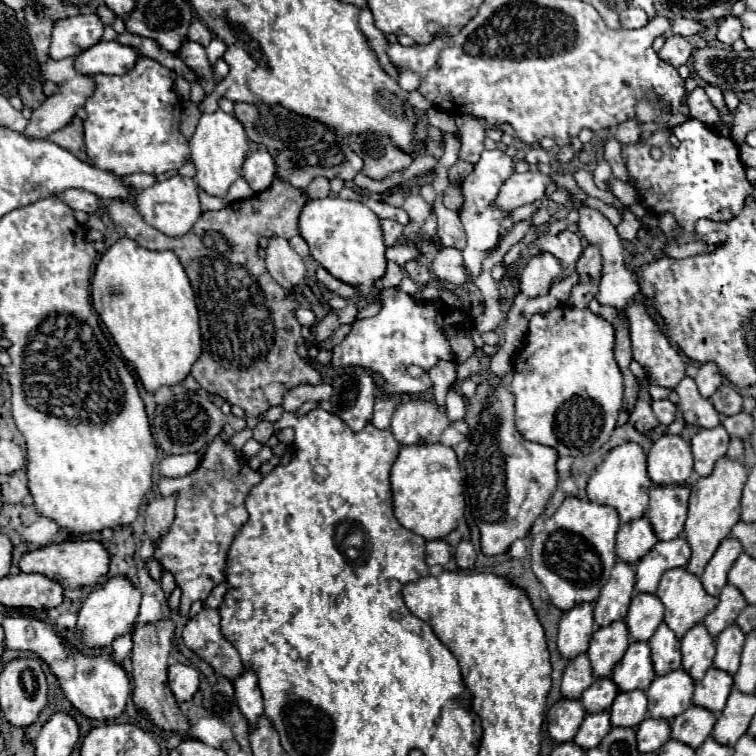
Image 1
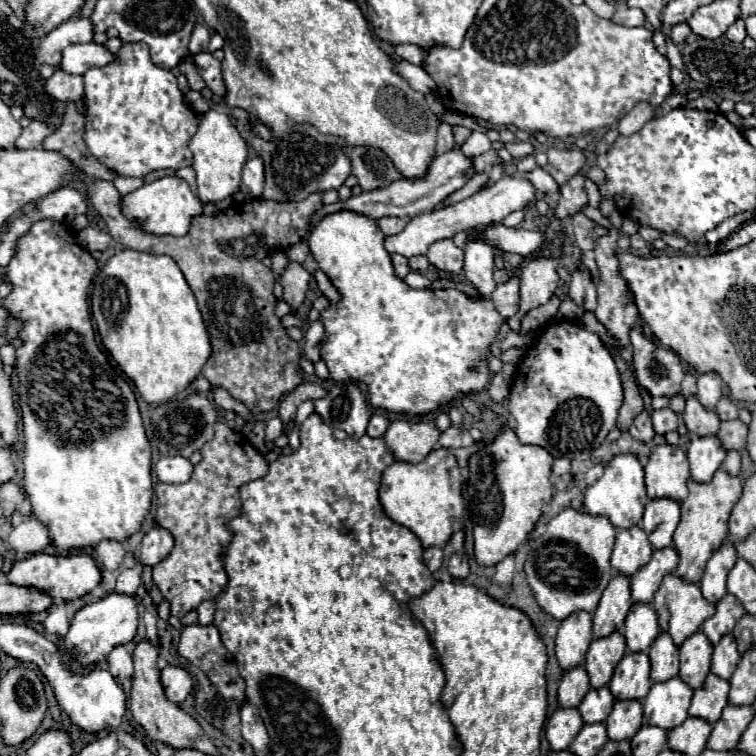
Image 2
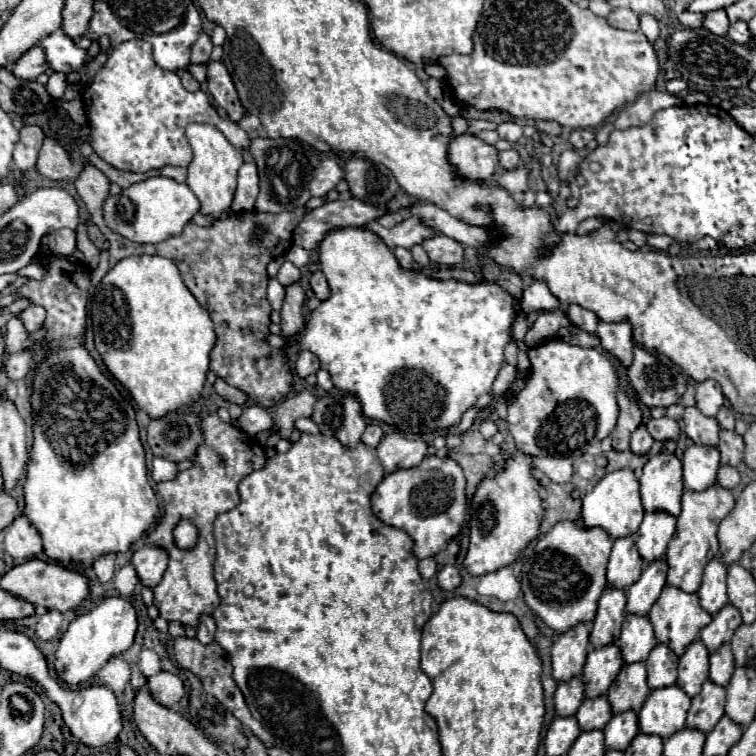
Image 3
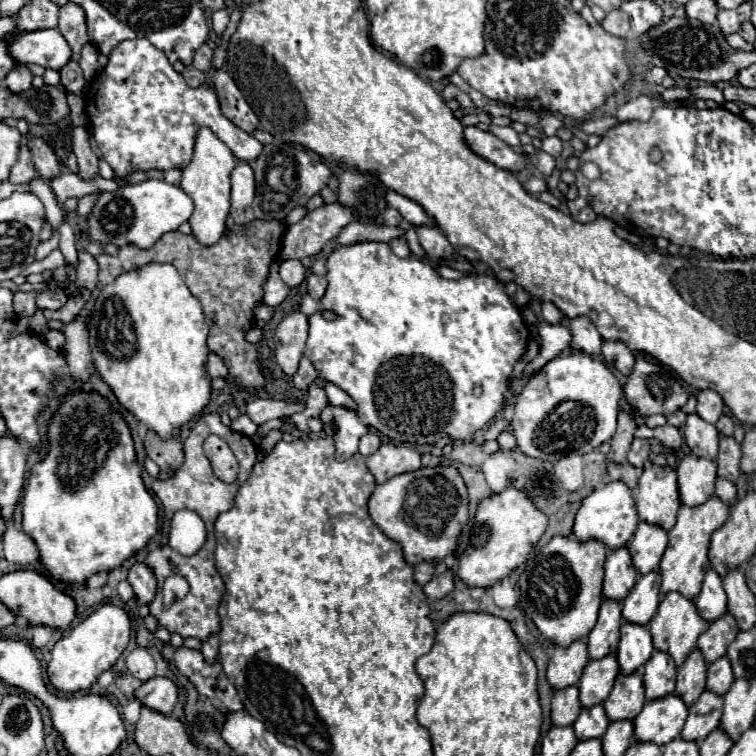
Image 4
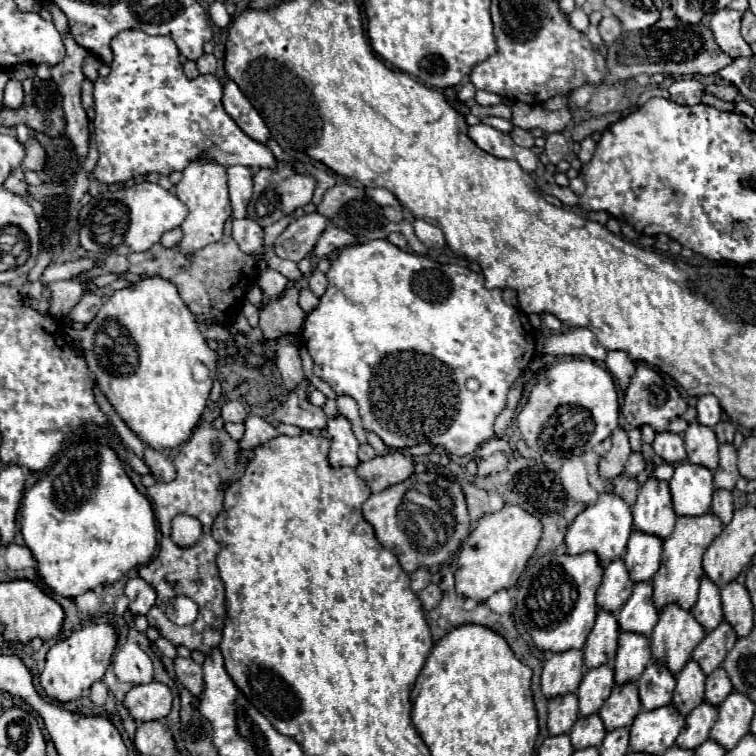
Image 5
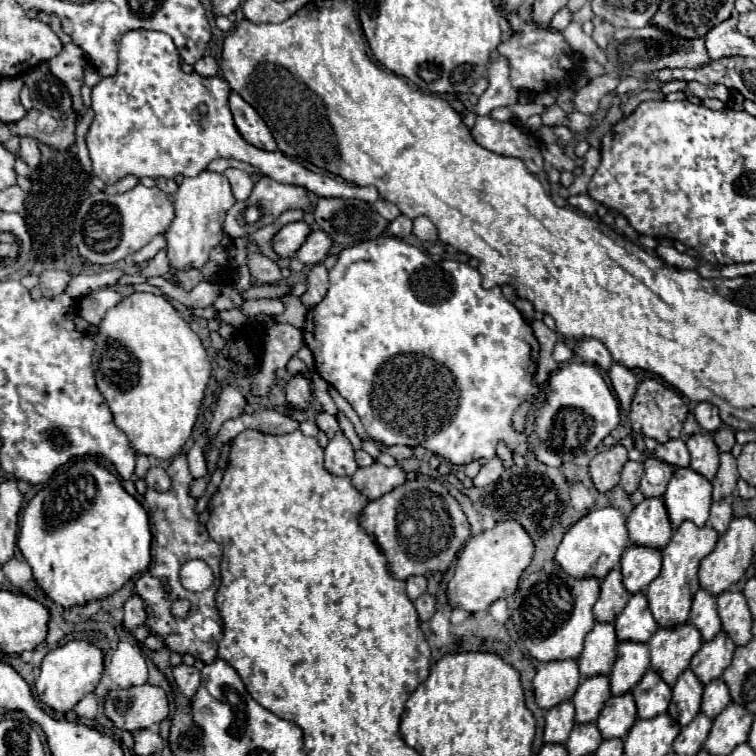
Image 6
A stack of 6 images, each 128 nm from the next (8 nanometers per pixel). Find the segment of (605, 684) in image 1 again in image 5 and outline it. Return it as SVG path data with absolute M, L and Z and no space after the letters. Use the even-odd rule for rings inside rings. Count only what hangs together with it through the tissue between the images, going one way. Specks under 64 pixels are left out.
M592 714L586 718L580 716L570 732L570 740L572 740L574 750L584 750L590 746L598 748L602 744L604 736L606 736L606 730L604 730L604 724L598 714Z

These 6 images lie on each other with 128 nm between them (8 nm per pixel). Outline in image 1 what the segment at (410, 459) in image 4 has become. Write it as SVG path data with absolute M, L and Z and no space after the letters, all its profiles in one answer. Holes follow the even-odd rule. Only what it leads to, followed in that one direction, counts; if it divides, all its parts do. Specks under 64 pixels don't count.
M410 398L396 408L390 432L402 446L440 442L442 432L450 426L444 412L438 412L434 402L424 398Z

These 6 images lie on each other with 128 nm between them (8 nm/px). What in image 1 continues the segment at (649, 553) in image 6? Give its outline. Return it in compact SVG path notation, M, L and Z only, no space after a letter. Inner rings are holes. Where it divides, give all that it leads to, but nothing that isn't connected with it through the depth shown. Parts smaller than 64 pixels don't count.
M652 486L646 518L658 540L680 536L688 512L688 486Z

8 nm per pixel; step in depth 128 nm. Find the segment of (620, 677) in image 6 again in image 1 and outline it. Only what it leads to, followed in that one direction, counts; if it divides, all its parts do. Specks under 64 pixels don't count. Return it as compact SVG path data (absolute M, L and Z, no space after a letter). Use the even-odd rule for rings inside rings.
M638 592L632 598L626 626L634 642L648 642L656 628L662 624L664 606L660 604L660 598L656 594L644 594Z

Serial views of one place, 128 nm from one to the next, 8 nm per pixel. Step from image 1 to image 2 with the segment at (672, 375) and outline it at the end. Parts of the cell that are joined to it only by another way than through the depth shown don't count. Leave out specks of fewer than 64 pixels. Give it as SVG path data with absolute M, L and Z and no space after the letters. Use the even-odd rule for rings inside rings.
M638 326L632 328L630 338L636 382L652 396L672 398L680 394L680 382L684 378L680 358L672 350L654 344L650 338L646 338Z

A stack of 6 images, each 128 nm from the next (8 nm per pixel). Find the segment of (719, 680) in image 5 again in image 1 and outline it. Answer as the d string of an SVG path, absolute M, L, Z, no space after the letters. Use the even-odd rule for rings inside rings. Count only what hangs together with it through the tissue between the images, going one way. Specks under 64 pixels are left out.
M732 624L728 626L718 638L716 638L716 656L714 656L714 666L718 670L724 670L728 674L736 674L740 666L740 654L744 646L744 634L742 630Z

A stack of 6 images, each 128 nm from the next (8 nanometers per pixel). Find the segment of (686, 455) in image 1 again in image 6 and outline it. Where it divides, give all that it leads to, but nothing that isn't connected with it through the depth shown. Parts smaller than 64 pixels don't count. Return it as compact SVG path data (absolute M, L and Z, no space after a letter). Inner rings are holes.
M646 498L628 516L628 536L636 546L664 550L672 536L668 512L660 498Z

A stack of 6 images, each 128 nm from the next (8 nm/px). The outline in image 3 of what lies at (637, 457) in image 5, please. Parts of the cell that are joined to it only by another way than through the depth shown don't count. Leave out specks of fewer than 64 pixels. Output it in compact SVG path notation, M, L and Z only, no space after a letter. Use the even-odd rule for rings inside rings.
M642 424L634 434L632 434L632 440L630 440L630 452L632 454L638 454L638 456L644 456L650 452L652 448L652 436L648 436L648 430L646 426Z

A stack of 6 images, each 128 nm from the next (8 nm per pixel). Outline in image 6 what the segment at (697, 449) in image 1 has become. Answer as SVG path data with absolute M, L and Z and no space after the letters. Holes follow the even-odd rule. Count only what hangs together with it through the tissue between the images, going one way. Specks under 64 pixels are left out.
M676 468L662 500L674 530L686 520L704 526L712 504L712 484L692 468Z

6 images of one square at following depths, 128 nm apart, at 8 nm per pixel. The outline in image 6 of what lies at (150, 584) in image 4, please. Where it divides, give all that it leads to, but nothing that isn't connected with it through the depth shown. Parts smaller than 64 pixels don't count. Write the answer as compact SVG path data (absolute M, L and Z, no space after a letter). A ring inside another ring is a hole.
M132 596L126 604L124 604L124 630L126 632L134 632L134 628L142 626L146 622L146 612L144 612L144 602L140 600L140 596Z

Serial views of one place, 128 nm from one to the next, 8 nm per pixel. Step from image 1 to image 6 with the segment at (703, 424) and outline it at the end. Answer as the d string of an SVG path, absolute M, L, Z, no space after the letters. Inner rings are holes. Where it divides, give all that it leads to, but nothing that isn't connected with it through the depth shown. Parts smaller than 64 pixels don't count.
M694 434L688 438L686 442L688 450L690 450L690 456L692 456L692 462L690 462L690 468L698 474L702 474L704 478L712 480L718 472L718 448L716 444L712 444L712 438L708 434Z

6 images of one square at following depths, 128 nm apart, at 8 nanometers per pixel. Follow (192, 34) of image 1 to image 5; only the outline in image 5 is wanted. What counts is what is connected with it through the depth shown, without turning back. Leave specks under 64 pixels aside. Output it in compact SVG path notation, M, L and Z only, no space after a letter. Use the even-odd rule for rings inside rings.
M204 54L200 56L200 60L196 60L200 74L214 74L216 72L216 58L214 54Z

